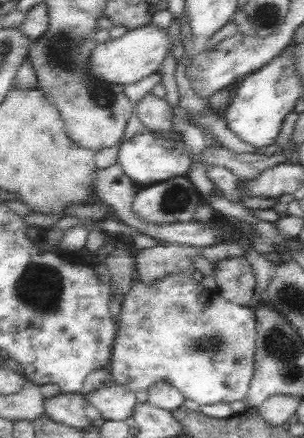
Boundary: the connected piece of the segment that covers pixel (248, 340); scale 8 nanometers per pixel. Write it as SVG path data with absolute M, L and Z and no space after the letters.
M177 273L176 275L169 275L164 279L159 279L155 283L145 284L141 281L136 281L132 284L129 292L125 294L122 300L121 314L117 319L117 338L113 344L111 362L107 368L111 372L113 381L117 384L127 385L133 392L149 389L151 384L167 381L171 387L179 390L184 395L184 399L190 399L197 402L197 404L218 404L219 402L241 402L247 400L250 386L255 372L255 354L256 354L256 317L254 309L251 305L235 306L228 300L225 300L217 291L204 290L199 286L200 282L193 282L191 275Z

